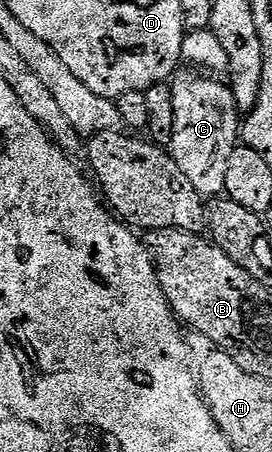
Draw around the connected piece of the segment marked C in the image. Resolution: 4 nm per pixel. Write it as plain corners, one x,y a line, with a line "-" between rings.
176,80
171,84
174,122
170,156
203,198
218,197
225,192
231,154
241,138
241,113
234,92
224,81

